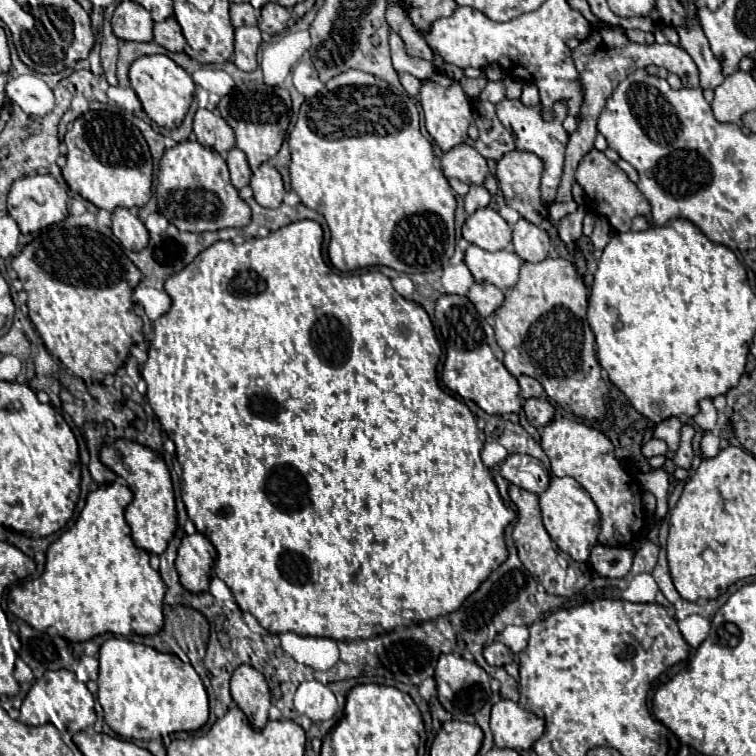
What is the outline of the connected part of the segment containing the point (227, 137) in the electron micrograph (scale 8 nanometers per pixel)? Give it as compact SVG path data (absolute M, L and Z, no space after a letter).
M197 110L193 118L193 132L197 142L225 154L235 146L235 134L231 126L217 114L209 110Z

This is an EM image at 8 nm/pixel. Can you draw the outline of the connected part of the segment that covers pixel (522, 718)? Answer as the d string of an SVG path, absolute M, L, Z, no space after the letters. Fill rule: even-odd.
M499 700L490 714L490 729L497 748L529 750L545 732L545 720L513 700Z

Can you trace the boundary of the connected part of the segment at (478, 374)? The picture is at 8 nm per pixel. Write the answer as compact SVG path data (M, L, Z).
M441 296L435 306L435 318L445 342L445 368L443 384L465 400L473 400L487 414L519 412L523 398L519 396L519 382L503 366L503 350L495 342L493 328L475 310L467 296Z

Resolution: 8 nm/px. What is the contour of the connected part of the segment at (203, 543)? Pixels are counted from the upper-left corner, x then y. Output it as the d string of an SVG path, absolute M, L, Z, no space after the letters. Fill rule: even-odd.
M201 532L185 534L181 538L175 566L179 572L181 584L189 592L197 594L197 592L205 592L209 588L209 578L211 578L211 568L213 568L215 556L217 556L217 552L215 552L213 544Z

